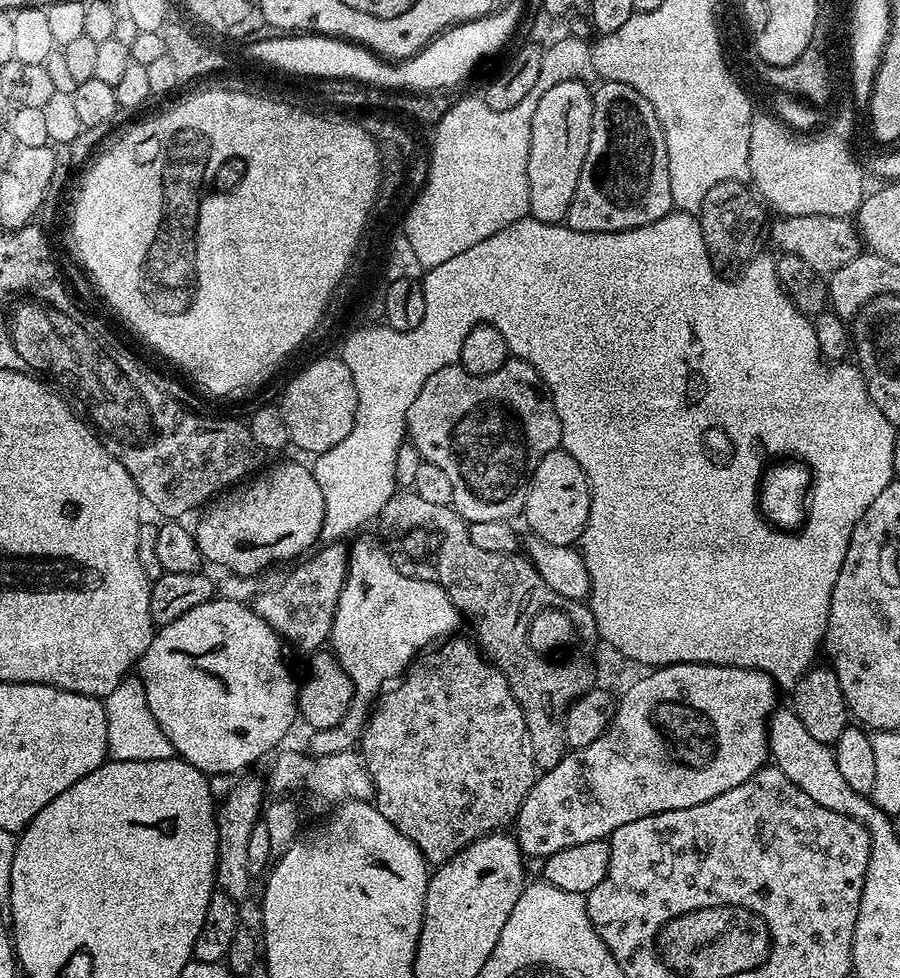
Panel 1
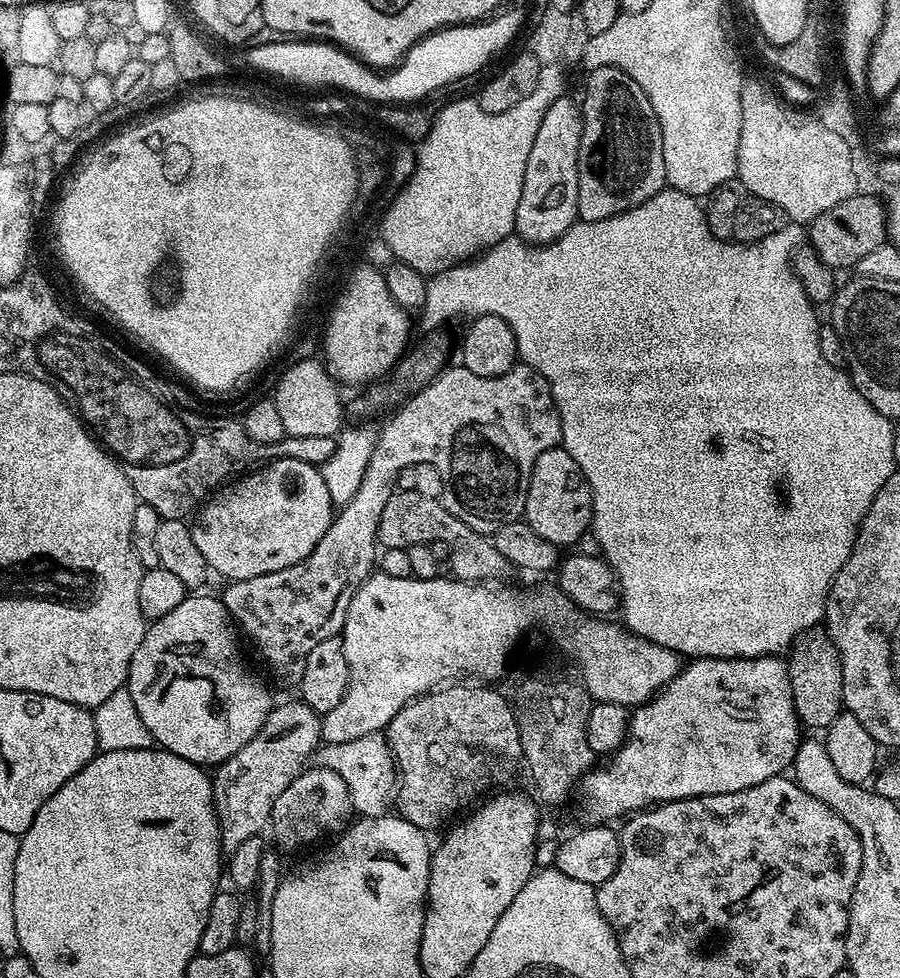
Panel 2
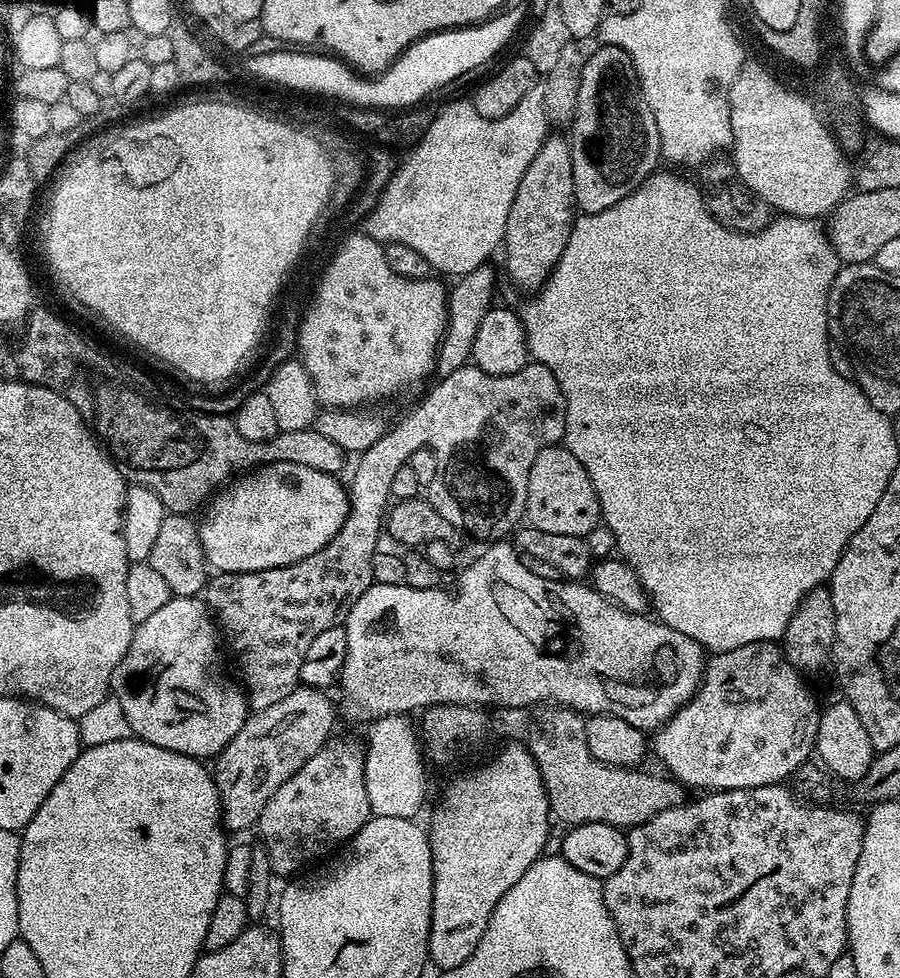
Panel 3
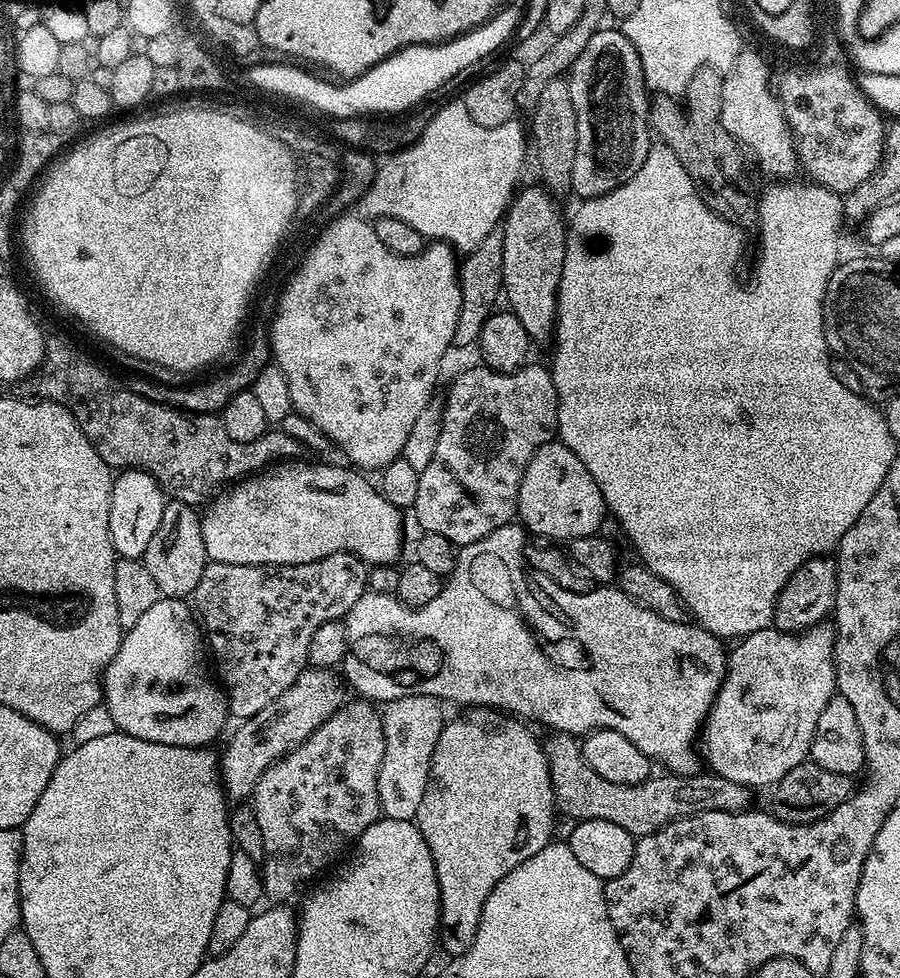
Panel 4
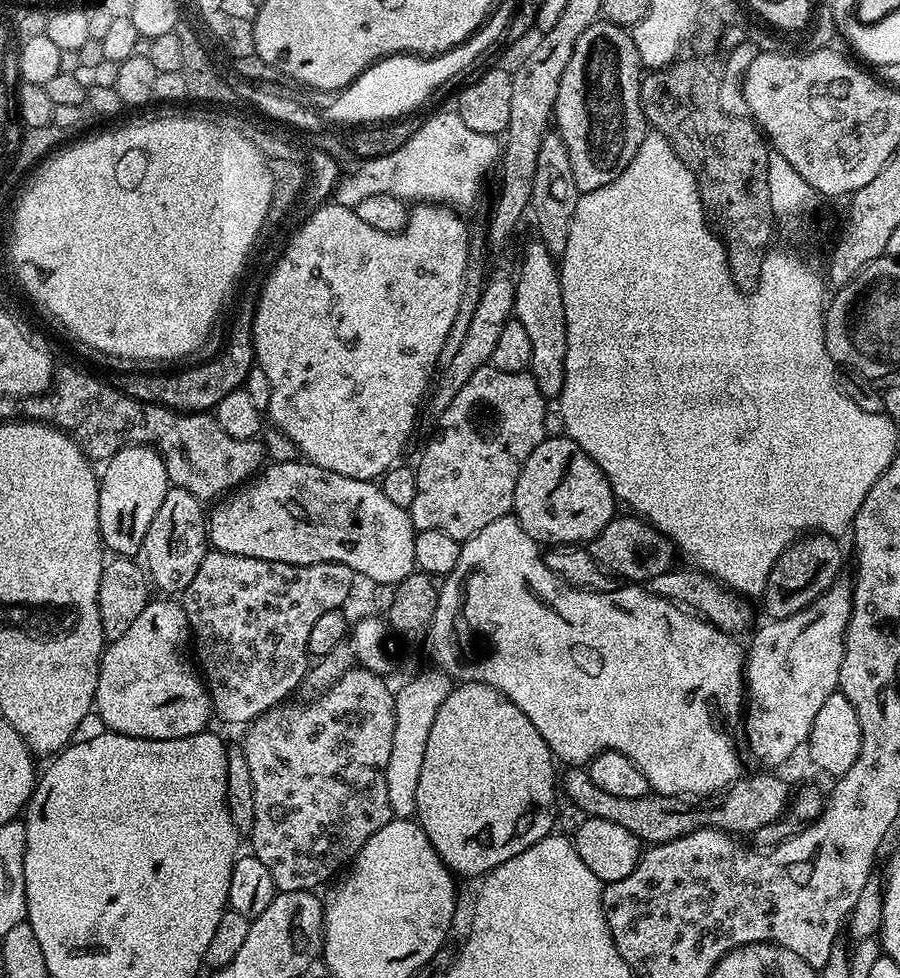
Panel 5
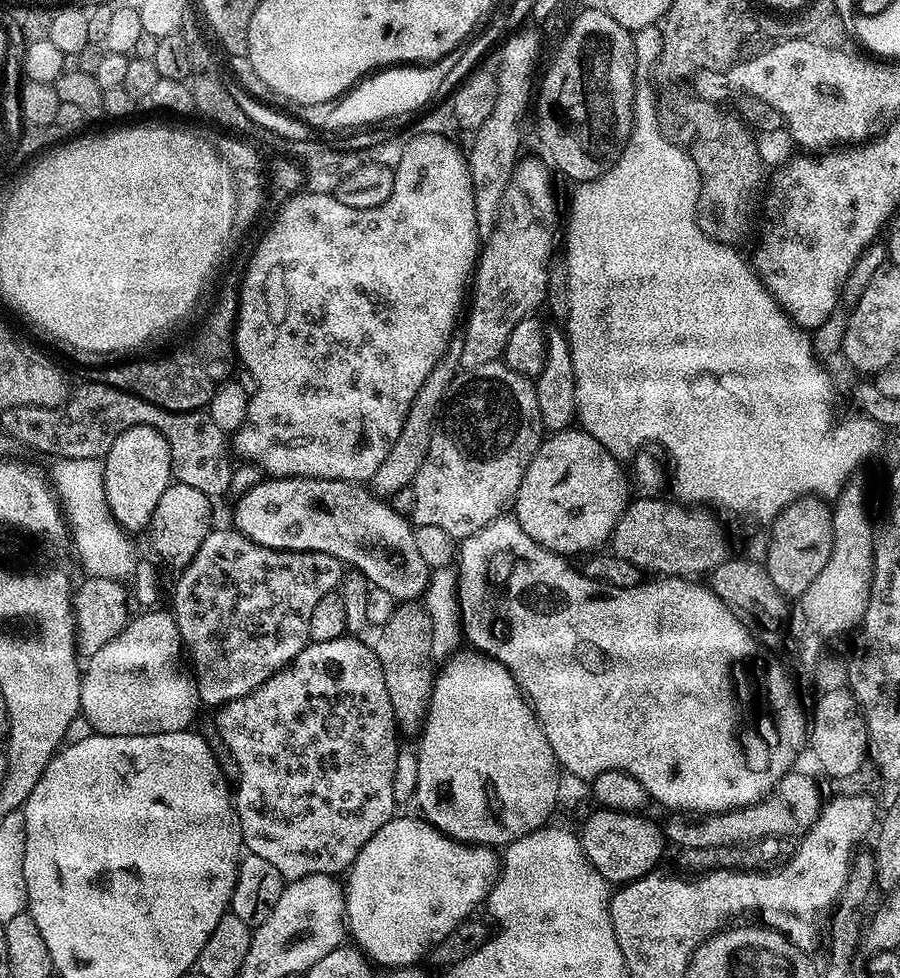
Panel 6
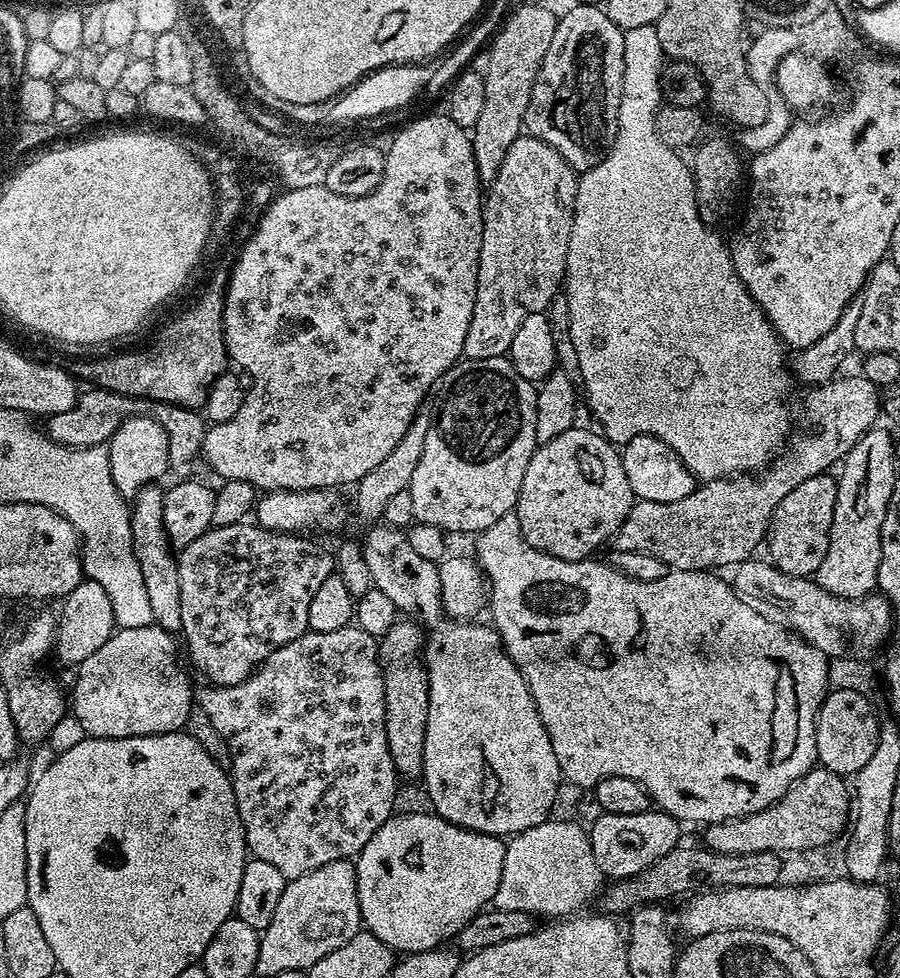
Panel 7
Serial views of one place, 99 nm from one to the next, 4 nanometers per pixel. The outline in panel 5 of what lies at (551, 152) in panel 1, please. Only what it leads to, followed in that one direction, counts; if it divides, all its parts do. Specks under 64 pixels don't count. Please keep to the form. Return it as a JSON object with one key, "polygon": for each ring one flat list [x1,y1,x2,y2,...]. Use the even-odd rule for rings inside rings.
{"polygon":[[533,238,520,256,520,273,515,273,516,307,514,318,526,326,530,337,530,366,528,372,538,382,545,398,559,397,566,382,566,306,562,302,562,286,558,260,539,238]]}

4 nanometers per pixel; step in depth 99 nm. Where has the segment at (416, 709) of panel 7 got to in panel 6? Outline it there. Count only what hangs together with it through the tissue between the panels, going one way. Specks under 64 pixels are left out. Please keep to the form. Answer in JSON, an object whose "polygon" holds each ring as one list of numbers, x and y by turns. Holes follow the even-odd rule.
{"polygon":[[416,600,397,603,394,614,390,614,385,624,379,625,378,632,380,637,374,640,374,647,378,662,382,662,390,706,401,725,419,725,428,714,434,683,434,663,430,652,433,623,430,622,430,614,423,603]]}

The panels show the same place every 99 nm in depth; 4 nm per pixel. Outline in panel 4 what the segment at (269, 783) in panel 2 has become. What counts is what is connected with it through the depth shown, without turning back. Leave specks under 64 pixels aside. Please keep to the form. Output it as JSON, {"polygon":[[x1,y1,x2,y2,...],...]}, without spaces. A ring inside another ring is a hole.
{"polygon":[[307,667,295,680,289,690,284,690,279,698,243,721,232,736,223,756,220,758,221,780,225,795,231,800,242,802,255,793,256,784,270,765,276,763,286,753,295,749,314,730,331,718,346,700,343,679,335,669,315,669]]}

